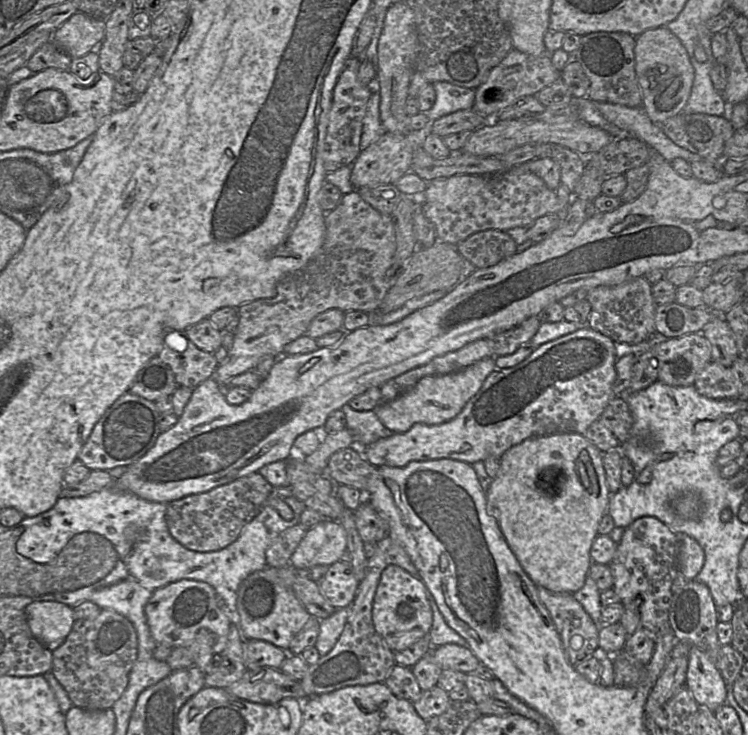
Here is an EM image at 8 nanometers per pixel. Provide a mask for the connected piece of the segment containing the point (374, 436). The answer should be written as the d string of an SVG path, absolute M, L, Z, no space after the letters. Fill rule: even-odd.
M348 403L344 404L341 410L346 416L346 428L352 433L358 447L366 447L394 434L383 425L374 410L354 410Z

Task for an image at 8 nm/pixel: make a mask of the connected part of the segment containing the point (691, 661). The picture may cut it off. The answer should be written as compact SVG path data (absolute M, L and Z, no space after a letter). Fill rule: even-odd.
M696 647L688 656L686 688L700 707L714 712L727 701L727 685L715 664Z

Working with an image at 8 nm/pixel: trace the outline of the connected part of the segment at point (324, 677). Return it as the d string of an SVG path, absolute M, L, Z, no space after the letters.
M390 536L376 542L376 552L367 561L366 574L359 583L356 596L350 606L350 614L334 647L312 665L300 684L307 698L327 694L335 690L354 685L368 685L384 682L396 664L394 652L375 630L372 620L373 600L381 574L388 565L398 565L415 578L419 573L404 548Z

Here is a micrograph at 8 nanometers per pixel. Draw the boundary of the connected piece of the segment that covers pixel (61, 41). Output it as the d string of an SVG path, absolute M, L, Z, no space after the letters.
M77 12L53 32L51 41L71 59L98 49L104 40L106 20Z

